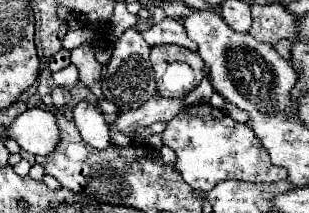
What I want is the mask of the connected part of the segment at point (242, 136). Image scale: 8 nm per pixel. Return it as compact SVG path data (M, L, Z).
M209 104L187 106L173 120L167 122L165 132L161 134L163 144L177 154L175 168L183 180L201 192L209 192L219 180L245 180L245 182L277 182L287 178L287 170L273 166L269 154L255 138L253 130L247 124L235 122L223 110L217 110Z

